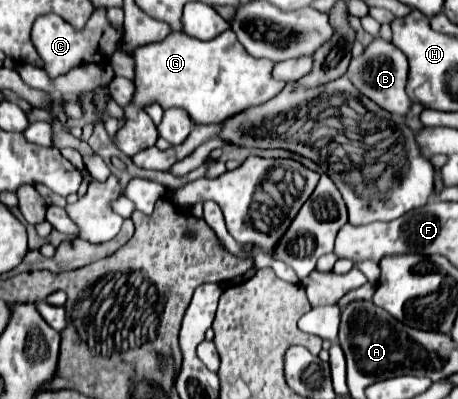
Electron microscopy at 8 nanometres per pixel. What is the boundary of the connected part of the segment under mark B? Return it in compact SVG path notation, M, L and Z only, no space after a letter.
M374 38L372 44L364 50L362 56L354 58L350 62L348 68L348 76L354 82L354 86L368 96L370 100L374 100L380 108L392 112L392 114L400 114L400 116L408 116L410 112L410 98L406 94L406 82L408 82L408 58L390 42L382 40L382 38Z

